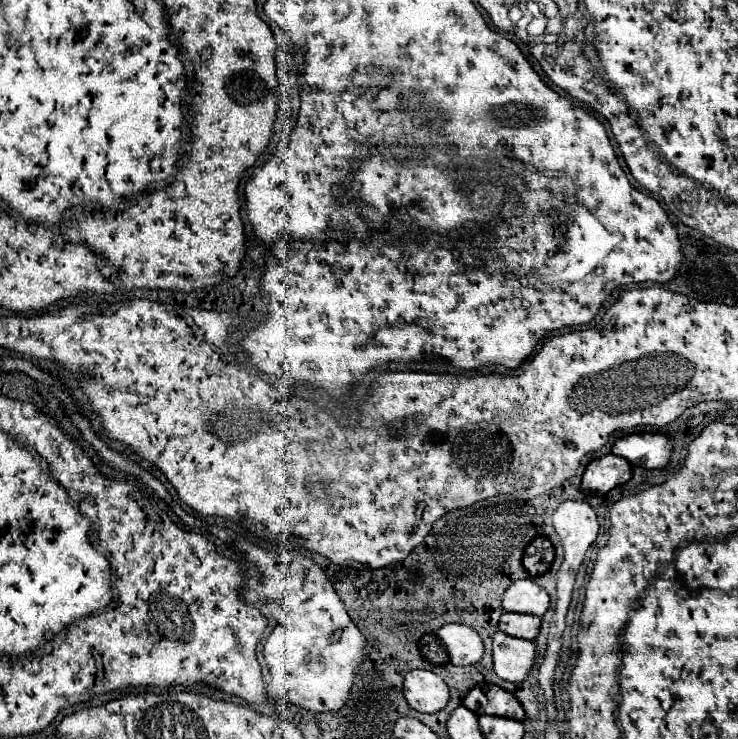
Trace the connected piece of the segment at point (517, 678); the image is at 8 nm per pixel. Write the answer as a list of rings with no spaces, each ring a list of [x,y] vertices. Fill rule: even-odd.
[[[502,632],[492,636],[494,672],[508,682],[522,682],[534,662],[536,644],[532,640],[512,638]]]

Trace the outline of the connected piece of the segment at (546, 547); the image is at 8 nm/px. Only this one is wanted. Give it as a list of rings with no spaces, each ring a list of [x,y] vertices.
[[[538,536],[524,550],[522,566],[532,578],[536,578],[536,576],[542,576],[550,568],[552,560],[554,560],[554,548],[552,548],[550,540],[544,536]]]

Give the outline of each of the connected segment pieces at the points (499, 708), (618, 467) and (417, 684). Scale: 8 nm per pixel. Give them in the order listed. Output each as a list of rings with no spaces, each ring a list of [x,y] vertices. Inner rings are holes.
[[[480,684],[474,686],[462,702],[468,710],[476,712],[476,716],[482,714],[492,714],[492,716],[504,716],[504,718],[512,718],[512,720],[522,720],[524,718],[524,710],[520,706],[520,702],[506,690],[502,690],[500,686],[494,684]]]
[[[608,454],[608,456],[592,460],[586,466],[580,490],[594,492],[594,494],[606,494],[608,490],[628,482],[630,476],[632,476],[632,464],[628,464],[620,456]]]
[[[412,670],[404,678],[404,698],[418,712],[438,712],[448,702],[448,686],[428,670]]]

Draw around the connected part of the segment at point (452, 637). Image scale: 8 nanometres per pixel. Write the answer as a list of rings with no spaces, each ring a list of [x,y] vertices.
[[[444,624],[438,628],[436,634],[444,642],[454,666],[476,664],[484,654],[484,644],[478,632],[464,624]]]

